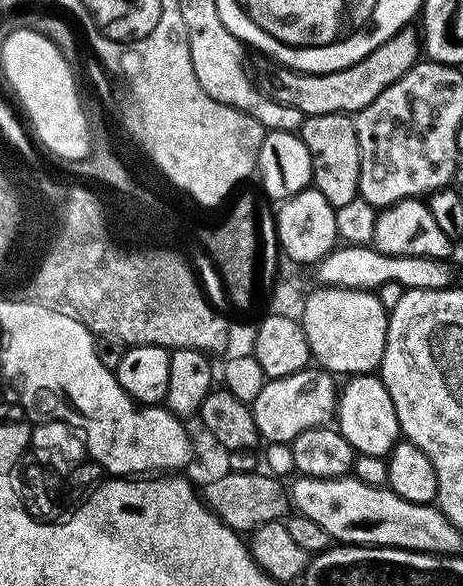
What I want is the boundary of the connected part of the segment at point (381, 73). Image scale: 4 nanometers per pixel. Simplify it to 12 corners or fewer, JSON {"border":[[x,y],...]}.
{"border":[[402,29],[332,73],[276,68],[268,97],[304,117],[360,113],[420,60]]}

